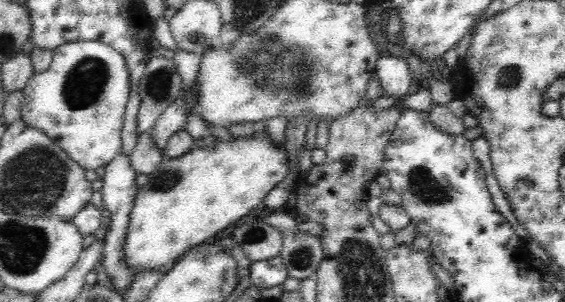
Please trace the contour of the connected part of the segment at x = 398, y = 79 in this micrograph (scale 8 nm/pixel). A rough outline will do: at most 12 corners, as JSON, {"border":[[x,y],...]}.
{"border":[[379,56],[381,96],[397,103],[408,95],[412,76],[406,61]]}

